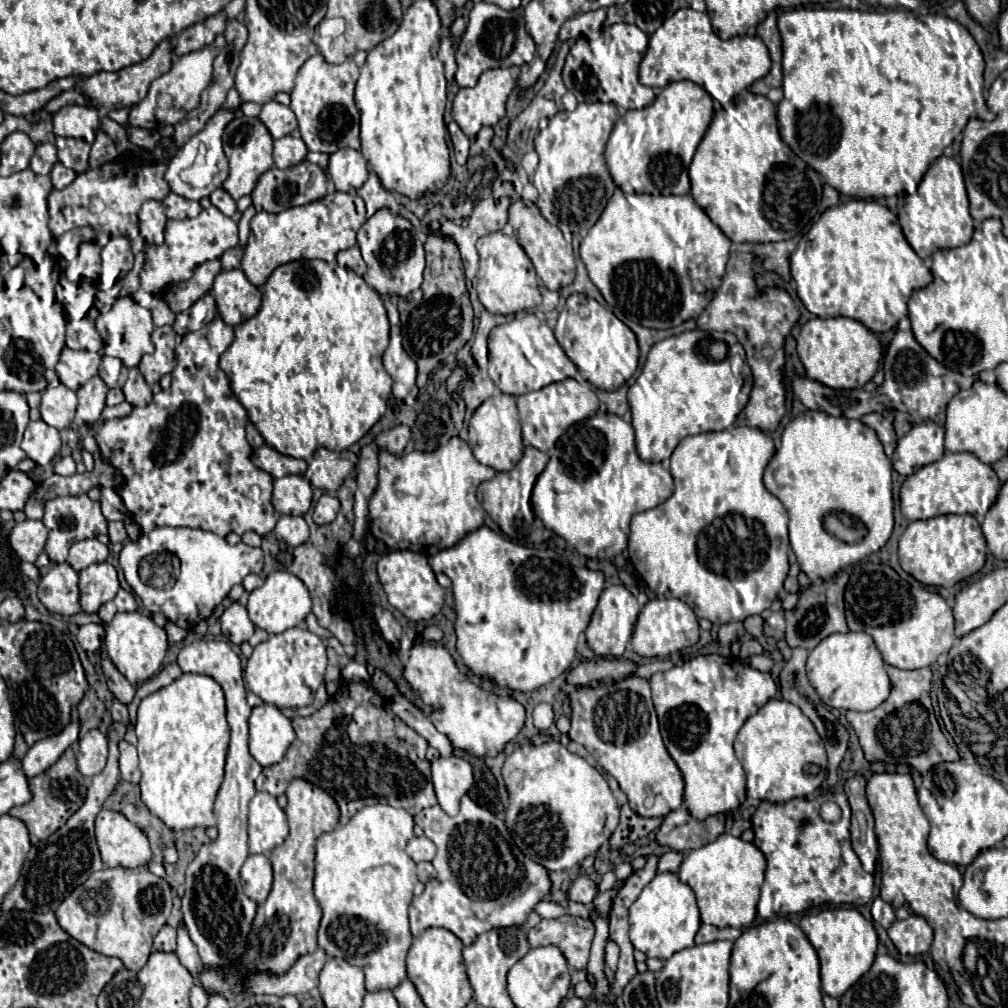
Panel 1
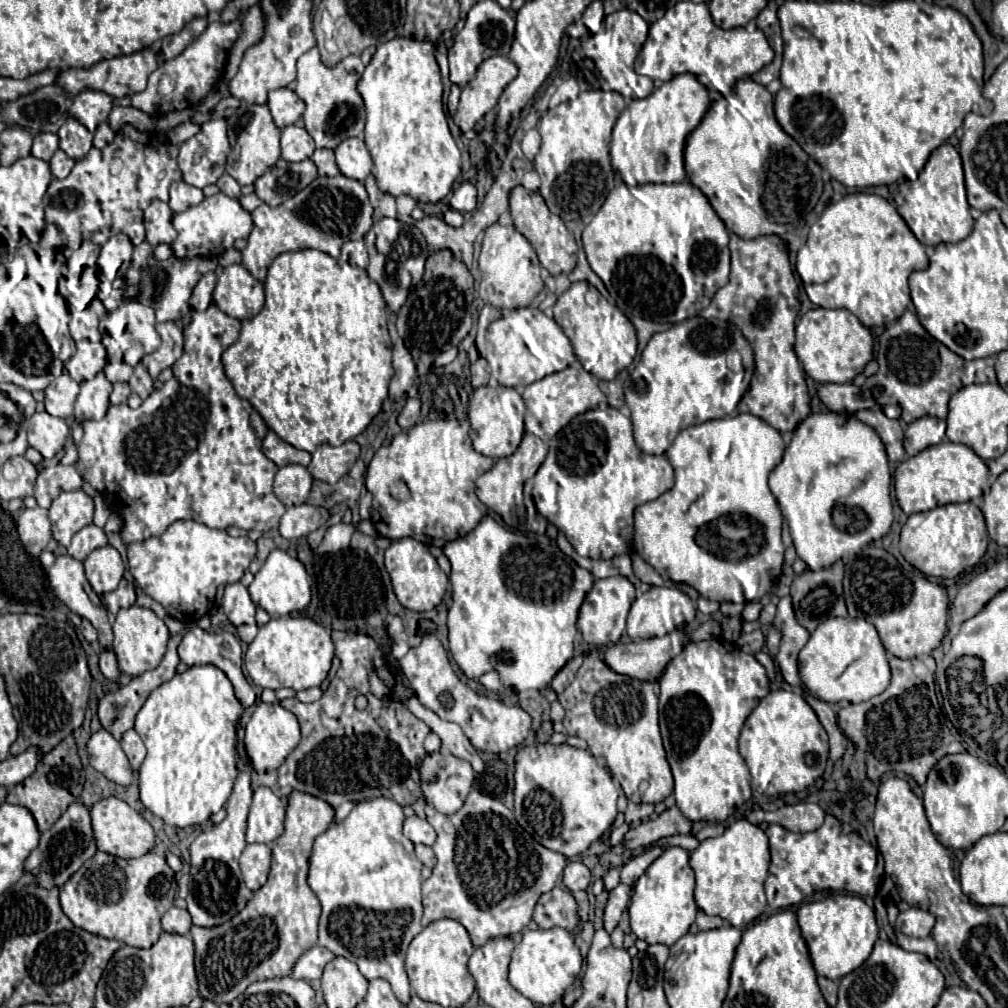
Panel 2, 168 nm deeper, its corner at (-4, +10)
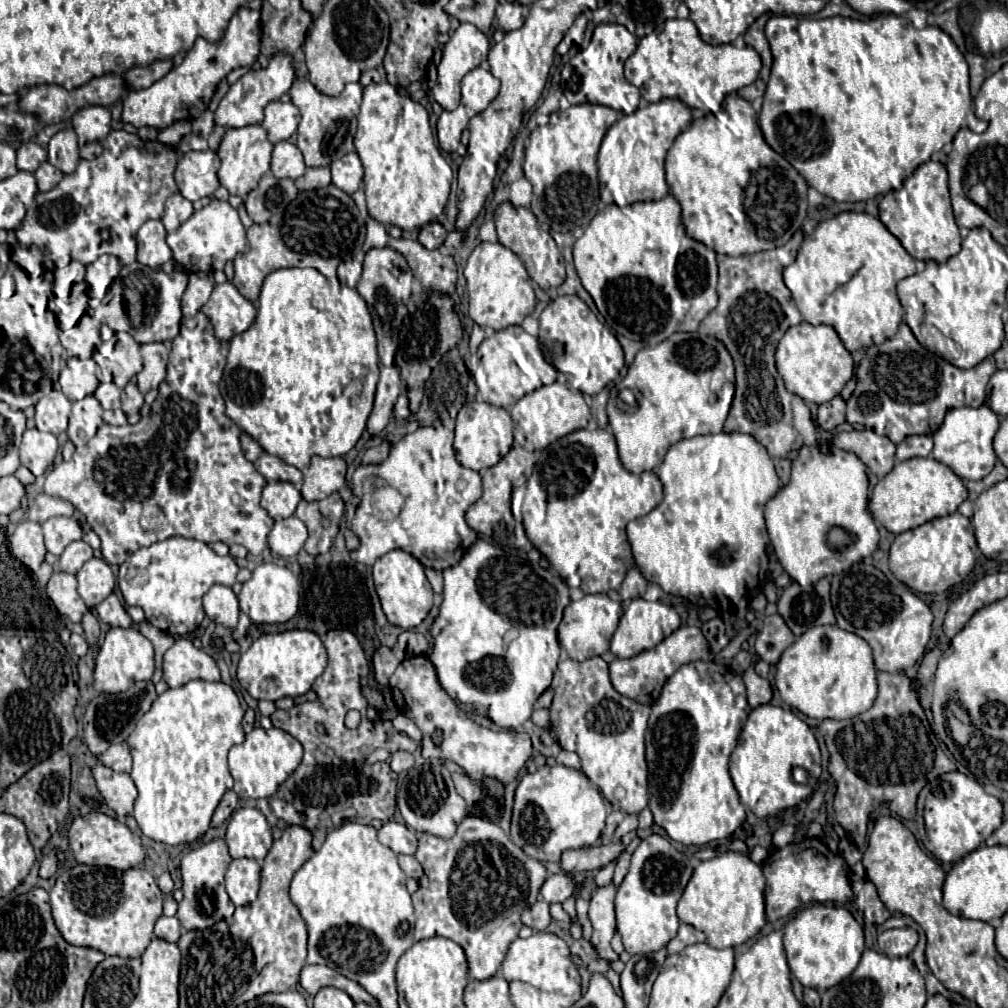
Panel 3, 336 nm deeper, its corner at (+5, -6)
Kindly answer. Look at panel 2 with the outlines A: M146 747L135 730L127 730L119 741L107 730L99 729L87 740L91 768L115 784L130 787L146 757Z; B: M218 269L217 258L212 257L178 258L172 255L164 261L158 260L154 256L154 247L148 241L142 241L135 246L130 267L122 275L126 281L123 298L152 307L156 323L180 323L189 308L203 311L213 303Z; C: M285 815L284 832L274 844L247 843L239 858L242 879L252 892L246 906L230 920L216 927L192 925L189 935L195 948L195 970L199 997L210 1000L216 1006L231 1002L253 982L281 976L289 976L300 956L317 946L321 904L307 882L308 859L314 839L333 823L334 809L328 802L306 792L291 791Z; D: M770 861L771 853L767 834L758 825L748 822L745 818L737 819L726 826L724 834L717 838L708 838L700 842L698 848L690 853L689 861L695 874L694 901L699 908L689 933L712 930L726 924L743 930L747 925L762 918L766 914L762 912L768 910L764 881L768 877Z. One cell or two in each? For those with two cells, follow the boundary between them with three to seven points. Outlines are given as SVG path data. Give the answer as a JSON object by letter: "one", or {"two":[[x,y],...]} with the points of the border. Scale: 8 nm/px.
{"A":{"two":[[119,741],[119,746],[130,765],[136,771]]},"B":{"two":[[216,271],[208,271],[192,288],[188,301],[190,307]]},"C":{"two":[[270,845],[271,858],[266,881],[253,893]]},"D":{"two":[[699,910],[701,909],[708,915],[717,915],[725,924]]}}

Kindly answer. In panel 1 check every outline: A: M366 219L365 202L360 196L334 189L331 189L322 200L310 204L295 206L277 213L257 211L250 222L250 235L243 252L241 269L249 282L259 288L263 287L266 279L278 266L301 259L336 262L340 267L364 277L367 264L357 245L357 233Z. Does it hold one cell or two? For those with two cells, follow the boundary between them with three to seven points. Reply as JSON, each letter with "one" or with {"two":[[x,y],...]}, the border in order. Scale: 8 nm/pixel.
{"A":{"two":[[356,245],[354,244],[342,249],[336,255],[336,261]]}}

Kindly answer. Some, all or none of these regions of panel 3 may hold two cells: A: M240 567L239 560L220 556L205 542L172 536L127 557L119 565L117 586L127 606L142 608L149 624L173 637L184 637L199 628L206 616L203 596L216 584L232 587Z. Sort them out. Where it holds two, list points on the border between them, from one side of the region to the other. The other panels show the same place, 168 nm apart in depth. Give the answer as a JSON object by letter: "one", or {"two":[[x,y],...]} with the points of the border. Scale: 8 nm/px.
{"A":"one"}

